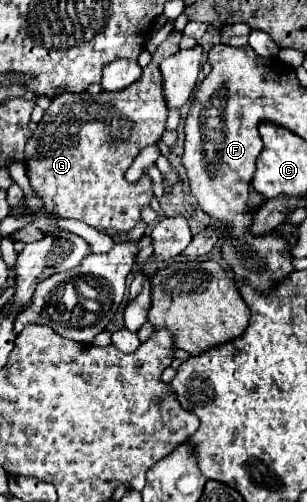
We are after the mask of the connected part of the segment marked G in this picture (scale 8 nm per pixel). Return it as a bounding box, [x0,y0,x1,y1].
[26,30,182,234]

